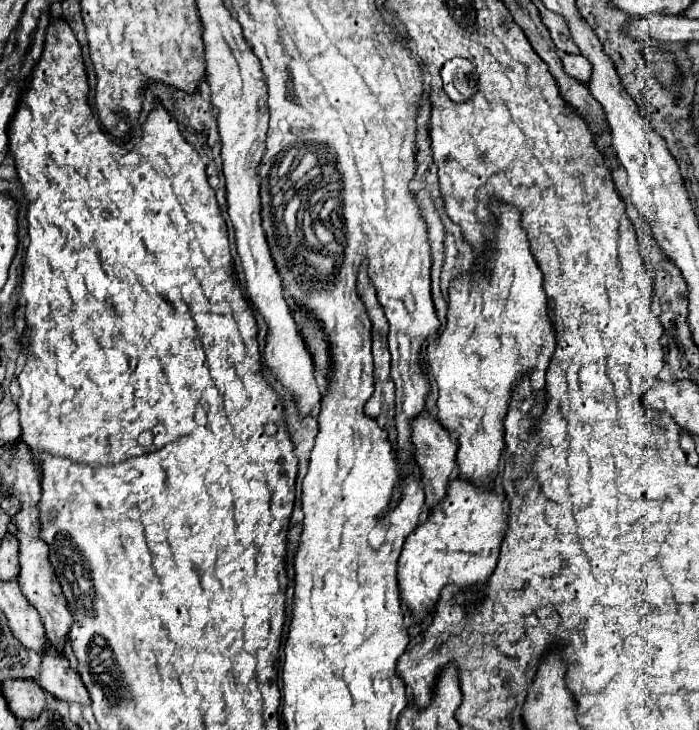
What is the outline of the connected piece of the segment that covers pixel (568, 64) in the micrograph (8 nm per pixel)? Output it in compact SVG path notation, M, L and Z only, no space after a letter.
M563 52L563 68L567 74L575 76L579 82L587 84L589 78L591 78L591 64L581 56L581 54L569 54L569 52Z

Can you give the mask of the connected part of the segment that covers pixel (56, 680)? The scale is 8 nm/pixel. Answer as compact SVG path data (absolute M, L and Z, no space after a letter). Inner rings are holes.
M47 644L47 648L43 648L43 656L41 656L39 684L43 690L47 690L49 694L53 694L61 700L89 704L87 688L83 686L81 676L73 670L69 652L67 652L67 656L55 656L55 652L51 652L49 644Z

